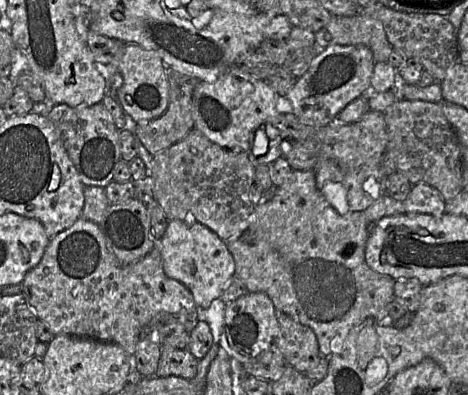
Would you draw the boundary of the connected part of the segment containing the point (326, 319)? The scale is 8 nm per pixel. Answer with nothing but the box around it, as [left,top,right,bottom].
[226,170,407,358]

